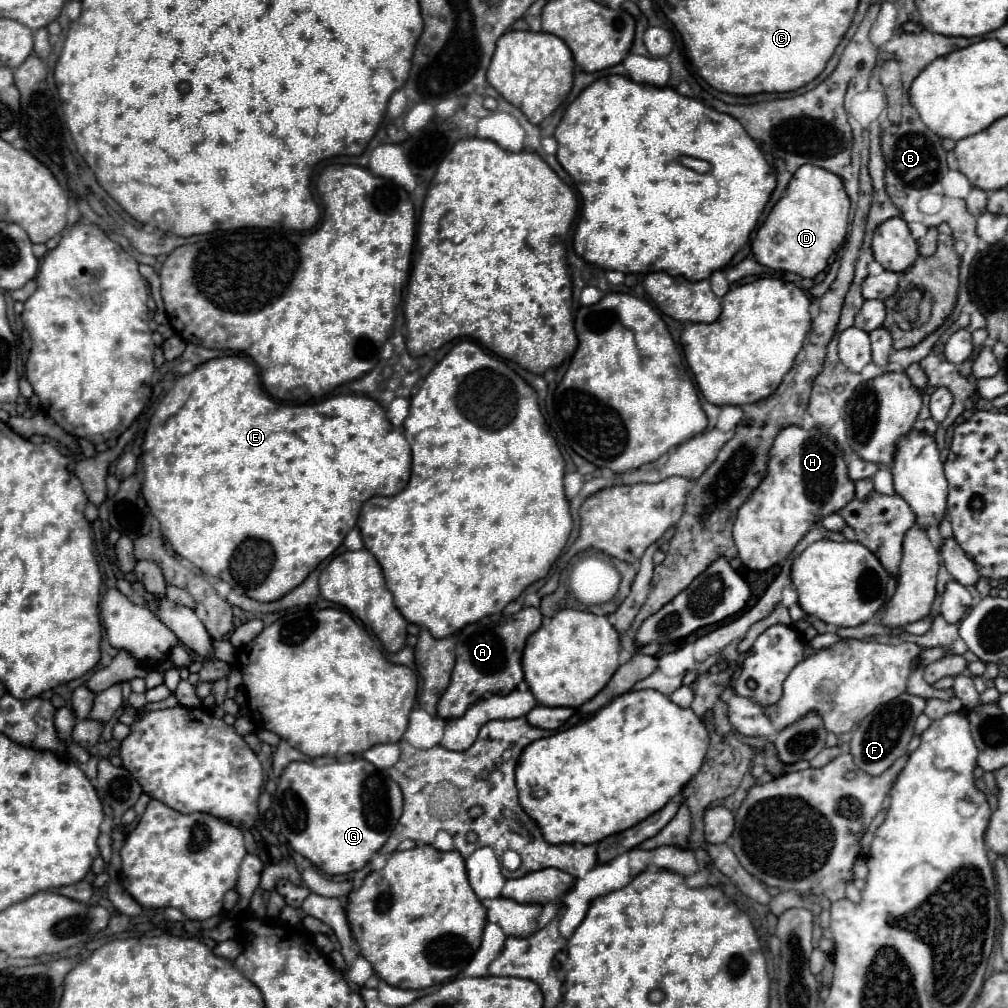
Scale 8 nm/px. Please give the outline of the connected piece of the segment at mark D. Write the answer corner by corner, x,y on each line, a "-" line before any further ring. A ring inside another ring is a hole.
802,165
788,183
784,197
768,213
752,241
752,253
758,263
774,271
792,271
814,279
828,265
830,255
844,243
848,231
850,199
842,179
816,165

